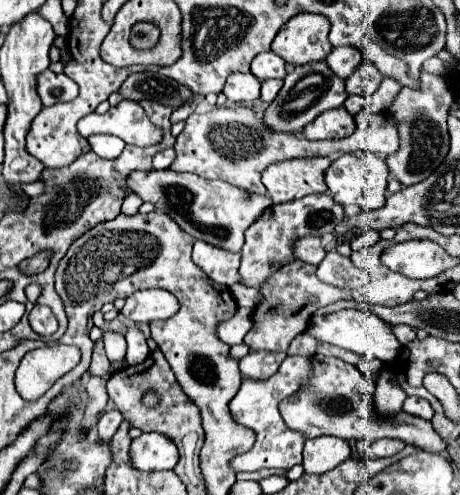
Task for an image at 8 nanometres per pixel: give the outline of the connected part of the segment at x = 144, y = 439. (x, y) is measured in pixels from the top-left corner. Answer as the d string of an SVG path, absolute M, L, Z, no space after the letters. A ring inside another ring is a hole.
M145 432L131 442L129 448L131 466L141 472L171 470L177 464L177 446L157 432Z

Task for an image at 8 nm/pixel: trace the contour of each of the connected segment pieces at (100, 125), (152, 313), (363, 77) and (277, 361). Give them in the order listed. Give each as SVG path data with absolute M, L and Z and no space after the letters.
M123 100L105 114L87 114L77 122L77 130L83 138L91 134L113 134L133 146L153 146L163 140L163 130L153 126L145 110L131 100Z
M139 290L133 292L121 314L133 322L153 322L153 320L167 320L177 312L177 298L165 290Z
M365 60L365 62L349 76L349 80L345 80L345 82L347 82L347 92L349 92L349 94L371 96L371 94L379 88L381 80L383 80L381 72L379 72L373 64L369 64L369 62Z
M267 350L249 352L239 360L239 368L241 368L241 374L247 378L265 380L279 370L285 358L287 358L287 352L267 352Z

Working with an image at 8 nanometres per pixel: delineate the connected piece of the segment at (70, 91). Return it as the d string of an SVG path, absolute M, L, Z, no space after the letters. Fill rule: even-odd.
M45 70L37 76L37 94L43 106L53 106L57 102L69 102L77 98L77 84L73 84L73 80L69 80L65 74Z

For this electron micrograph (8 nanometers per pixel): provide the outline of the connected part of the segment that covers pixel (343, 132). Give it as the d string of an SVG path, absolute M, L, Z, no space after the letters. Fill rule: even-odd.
M345 108L325 110L313 122L303 128L303 136L307 140L325 140L325 138L345 138L353 134L355 118L345 112Z

